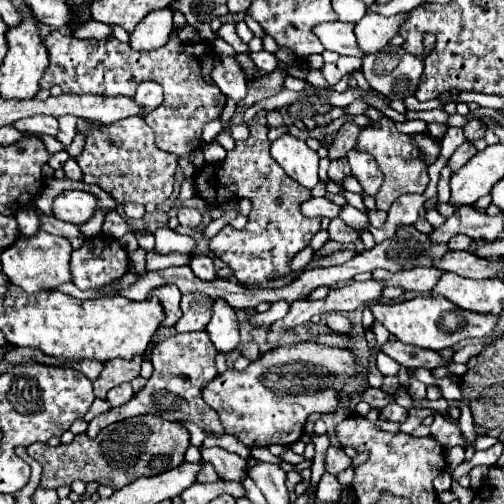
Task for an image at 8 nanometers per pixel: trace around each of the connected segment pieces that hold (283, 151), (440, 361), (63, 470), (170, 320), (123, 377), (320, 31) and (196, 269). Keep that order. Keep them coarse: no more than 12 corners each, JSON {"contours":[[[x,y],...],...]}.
{"contours":[[[283,135],[271,157],[299,185],[319,183],[319,155]],[[401,341],[381,349],[403,367],[437,369],[451,363],[429,349]],[[157,415],[97,439],[33,443],[41,487],[121,489],[183,463],[189,431]],[[175,285],[153,289],[167,315],[163,327],[181,319],[181,291]],[[143,357],[105,363],[93,381],[95,397],[109,389],[131,383],[141,371]],[[321,23],[315,33],[339,55],[363,57],[353,23]],[[209,255],[191,259],[191,269],[203,281],[217,277]]]}

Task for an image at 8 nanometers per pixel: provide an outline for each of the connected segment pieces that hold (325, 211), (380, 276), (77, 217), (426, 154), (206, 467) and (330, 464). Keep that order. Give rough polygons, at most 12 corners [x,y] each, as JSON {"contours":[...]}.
{"contours":[[[313,197],[301,205],[307,217],[339,217],[341,207],[327,197]],[[435,267],[409,271],[373,271],[373,279],[405,291],[431,293],[443,271]],[[63,191],[53,217],[81,225],[95,213],[97,197]],[[413,135],[421,145],[427,165],[439,157],[439,143],[433,137]],[[201,459],[201,471],[197,481],[213,483],[217,481],[217,473],[211,463]],[[339,447],[325,453],[325,471],[337,475],[351,467],[351,459]]]}

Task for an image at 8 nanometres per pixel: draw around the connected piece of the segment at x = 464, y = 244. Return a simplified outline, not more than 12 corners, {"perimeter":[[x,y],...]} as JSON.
{"perimeter":[[457,235],[449,241],[449,249],[473,251],[473,241],[465,235]]}

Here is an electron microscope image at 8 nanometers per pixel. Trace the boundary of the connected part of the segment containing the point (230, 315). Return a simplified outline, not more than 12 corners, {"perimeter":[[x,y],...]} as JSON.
{"perimeter":[[215,301],[207,325],[217,353],[239,347],[239,321],[225,301]]}

